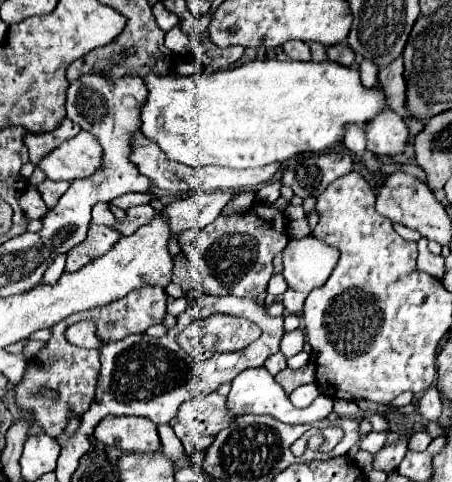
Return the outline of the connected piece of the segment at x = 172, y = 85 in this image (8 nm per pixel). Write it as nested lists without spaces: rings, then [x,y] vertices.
[[[264,60],[246,62],[238,68],[218,70],[208,76],[146,76],[148,100],[142,106],[142,134],[156,140],[166,156],[174,162],[188,164],[192,168],[216,164],[228,168],[258,168],[258,166],[234,166],[234,164],[274,164],[286,162],[298,154],[322,154],[340,144],[350,126],[366,128],[366,148],[376,156],[404,154],[410,132],[404,118],[388,108],[384,90],[378,86],[366,88],[360,82],[360,72],[342,66],[332,60],[324,62],[294,62],[294,60]]]

